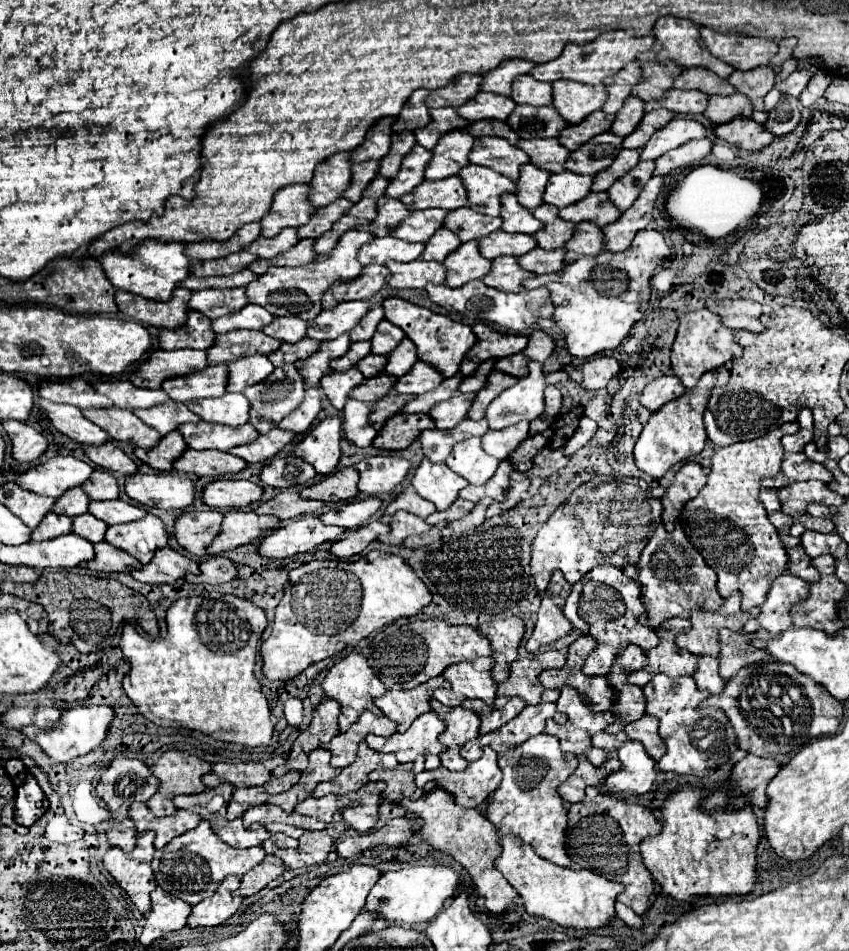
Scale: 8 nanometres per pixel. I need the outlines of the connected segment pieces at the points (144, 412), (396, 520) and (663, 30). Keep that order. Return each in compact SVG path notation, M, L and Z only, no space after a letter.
M168 399L166 403L160 403L160 405L148 407L148 409L134 409L132 413L138 419L142 419L146 425L156 429L160 435L166 435L166 433L174 431L182 423L200 421L184 403L172 401L172 399Z
M398 511L394 515L382 515L380 521L386 523L386 525L390 525L390 533L386 533L386 535L380 537L380 541L382 543L388 543L388 545L400 545L408 535L424 533L424 531L430 531L432 529L418 515L404 513L404 511Z
M660 17L652 29L652 35L654 35L654 45L650 51L646 53L640 53L636 59L640 63L646 63L646 61L658 61L658 63L666 63L666 61L674 61L676 65L684 67L684 69L690 69L690 67L704 67L708 71L714 71L716 75L720 77L730 77L730 73L734 71L728 63L716 59L714 55L710 55L710 51L706 49L706 45L702 43L700 39L700 33L698 33L698 25L694 25L692 21L688 19L678 19L678 17Z

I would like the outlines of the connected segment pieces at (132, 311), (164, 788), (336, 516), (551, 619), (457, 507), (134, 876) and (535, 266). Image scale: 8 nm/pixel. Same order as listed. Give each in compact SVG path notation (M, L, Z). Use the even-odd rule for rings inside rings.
M176 287L174 295L168 301L148 301L140 295L132 295L128 291L116 291L116 305L118 311L138 319L142 323L148 323L152 327L164 327L164 329L176 329L184 325L184 319L188 315L188 303L190 291L184 287Z
M166 751L152 767L152 773L160 779L160 791L148 801L148 807L156 817L166 817L176 811L172 797L194 795L206 789L202 775L212 773L212 765L186 751Z
M364 497L364 499L350 501L346 505L342 505L340 509L330 509L330 511L322 513L320 519L326 525L356 529L356 527L364 525L380 509L380 505L382 505L382 501L378 497Z
M556 571L552 575L552 581L548 589L542 593L542 605L538 611L538 621L532 637L526 641L526 651L536 653L540 647L558 641L560 637L566 637L574 627L564 617L562 607L566 603L566 597L570 595L572 585L566 583L564 575Z
M456 499L446 511L436 511L434 515L430 515L426 521L430 523L430 525L434 525L434 523L438 523L438 521L452 521L452 519L460 519L460 517L464 517L464 515L468 515L468 511L472 511L472 507L474 507L474 503L470 503L470 501L466 501L466 499Z
M144 833L138 837L134 851L124 853L122 849L112 847L104 855L104 867L142 913L150 911L150 893L156 889L156 877L150 867L154 857L154 837L156 833Z
M536 247L534 251L528 251L526 255L518 257L518 263L520 263L520 267L524 267L526 271L532 271L536 275L556 273L564 265L564 249L560 247L560 249L546 251L546 249Z

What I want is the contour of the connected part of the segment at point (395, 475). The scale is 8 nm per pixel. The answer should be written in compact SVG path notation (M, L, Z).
M368 457L358 461L354 469L360 473L358 491L364 495L378 495L384 491L392 491L410 469L410 461L402 457Z

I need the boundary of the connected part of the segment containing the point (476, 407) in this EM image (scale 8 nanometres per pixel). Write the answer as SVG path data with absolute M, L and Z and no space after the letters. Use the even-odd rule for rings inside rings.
M492 371L488 375L488 381L486 385L476 393L476 399L468 411L468 419L482 419L484 417L484 411L486 407L504 391L508 389L510 385L514 385L518 379L516 377L510 377L506 373L500 373L500 371Z

